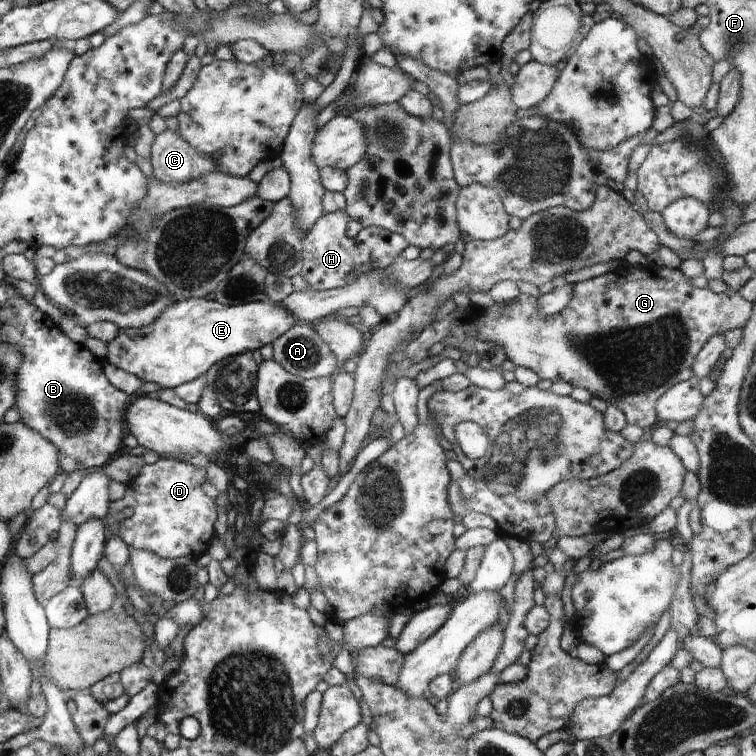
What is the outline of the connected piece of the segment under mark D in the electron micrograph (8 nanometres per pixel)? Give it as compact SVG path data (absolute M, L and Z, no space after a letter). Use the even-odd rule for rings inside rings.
M159 459L153 464L144 465L140 472L127 486L124 496L109 504L110 513L121 518L119 537L135 549L144 549L165 559L186 557L197 561L205 552L209 552L211 543L216 538L214 522L217 512L214 494L207 488L207 469L179 459ZM132 508L132 516L122 518L121 512Z

